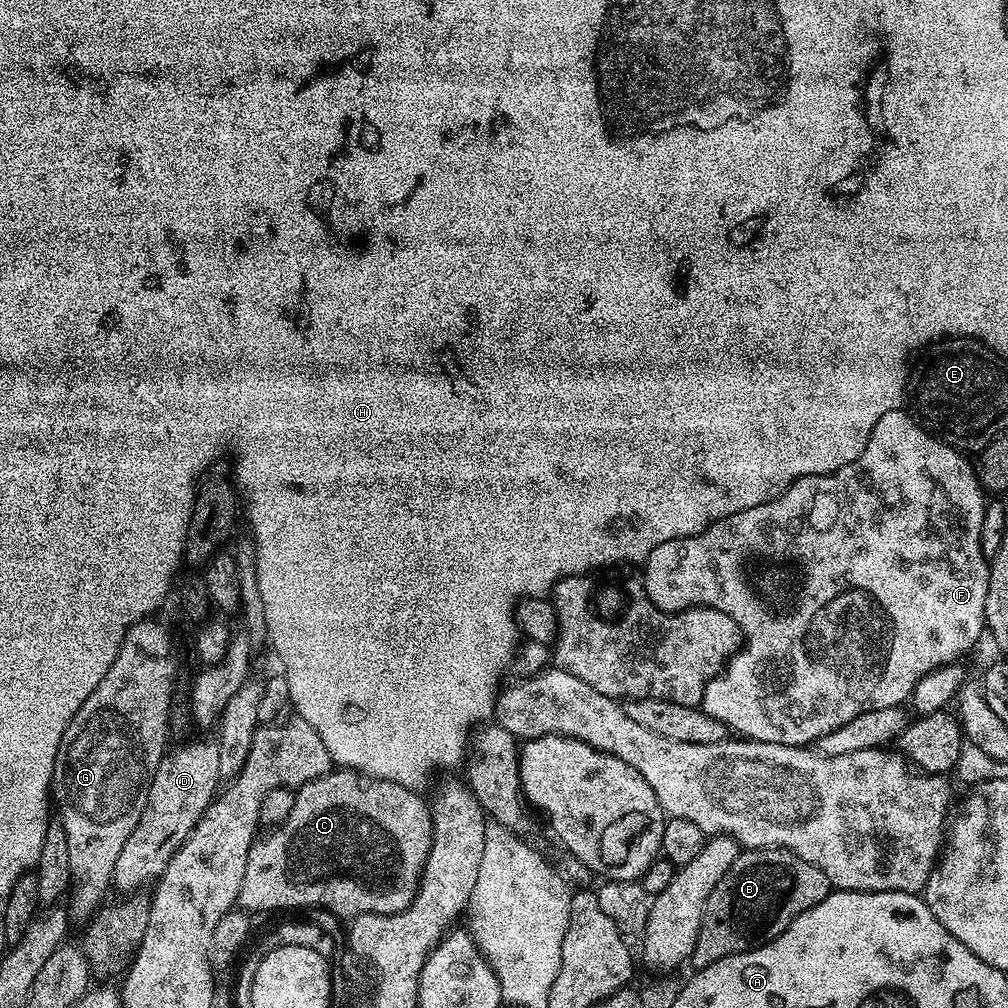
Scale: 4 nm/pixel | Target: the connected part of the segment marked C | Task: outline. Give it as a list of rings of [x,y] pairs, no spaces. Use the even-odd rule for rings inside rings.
[[[337,767],[322,778],[300,785],[295,794],[296,801],[284,823],[275,825],[269,836],[261,835],[252,841],[238,901],[243,911],[255,914],[317,904],[329,908],[336,916],[355,918],[361,912],[394,914],[414,902],[432,845],[432,810],[417,789]]]

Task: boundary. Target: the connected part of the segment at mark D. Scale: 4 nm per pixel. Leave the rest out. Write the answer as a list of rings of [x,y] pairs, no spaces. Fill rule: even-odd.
[[[215,739],[192,740],[174,748],[165,751],[160,759],[158,770],[150,782],[150,794],[142,818],[138,818],[138,826],[134,826],[130,838],[126,838],[118,862],[114,862],[112,884],[120,894],[139,892],[156,884],[170,858],[186,842],[221,787],[218,770],[220,746]]]

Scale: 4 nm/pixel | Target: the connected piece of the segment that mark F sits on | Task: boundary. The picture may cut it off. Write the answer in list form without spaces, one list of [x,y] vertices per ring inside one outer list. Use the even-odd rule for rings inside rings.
[[[901,410],[899,412],[882,414],[882,418],[878,418],[878,422],[874,426],[874,430],[862,450],[862,454],[852,464],[842,466],[837,472],[829,472],[826,476],[803,476],[801,480],[795,480],[778,498],[774,498],[762,506],[754,506],[750,510],[742,510],[738,514],[730,514],[730,518],[722,518],[718,522],[714,522],[704,532],[699,532],[693,536],[683,536],[677,540],[662,542],[658,546],[654,546],[654,550],[648,555],[647,560],[644,561],[642,565],[644,589],[650,598],[650,602],[654,602],[654,606],[658,606],[664,612],[681,612],[687,608],[699,607],[722,610],[722,614],[730,614],[736,619],[740,631],[744,633],[744,643],[740,651],[725,664],[724,670],[719,672],[708,683],[704,691],[704,703],[702,705],[704,712],[710,714],[710,718],[718,718],[718,722],[722,722],[728,727],[729,733],[735,734],[740,738],[761,740],[767,744],[785,744],[786,746],[794,746],[795,748],[815,745],[816,741],[826,734],[830,734],[830,730],[834,730],[838,726],[846,726],[846,722],[850,722],[850,718],[854,718],[866,710],[881,708],[882,706],[903,705],[911,697],[914,686],[918,686],[918,682],[922,682],[922,678],[926,678],[926,674],[930,674],[947,664],[963,661],[963,656],[979,642],[980,635],[985,635],[984,611],[986,610],[990,560],[989,557],[982,554],[982,542],[980,539],[982,538],[982,514],[984,513],[986,503],[986,493],[980,486],[980,477],[977,469],[974,467],[973,461],[971,464],[968,461],[971,459],[965,453],[959,452],[957,448],[951,448],[949,444],[943,444],[929,429],[922,428],[919,420],[913,418],[909,413],[908,417],[906,413],[907,411]]]

